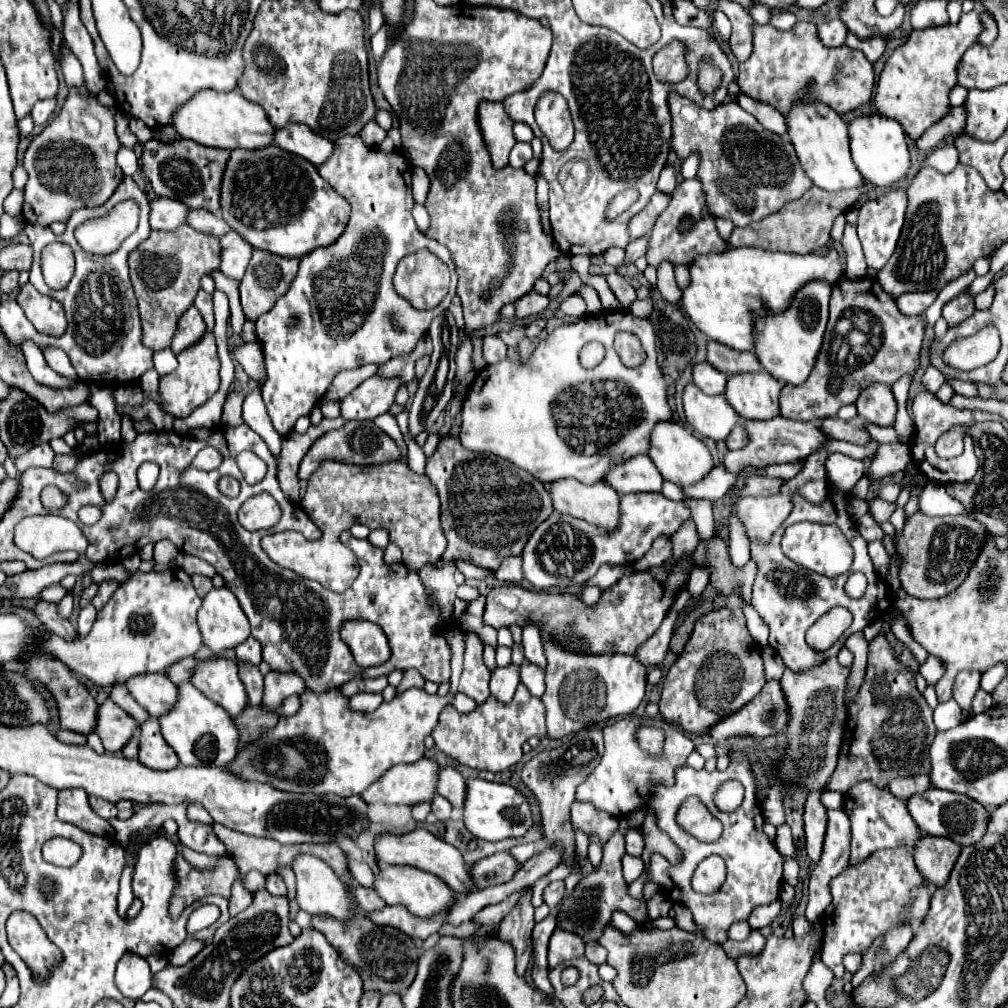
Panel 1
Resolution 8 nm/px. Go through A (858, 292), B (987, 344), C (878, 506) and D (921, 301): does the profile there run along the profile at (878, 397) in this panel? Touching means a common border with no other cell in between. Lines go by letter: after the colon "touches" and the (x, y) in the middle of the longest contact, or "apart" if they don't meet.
A: touches (868, 385)
B: apart
C: apart
D: apart

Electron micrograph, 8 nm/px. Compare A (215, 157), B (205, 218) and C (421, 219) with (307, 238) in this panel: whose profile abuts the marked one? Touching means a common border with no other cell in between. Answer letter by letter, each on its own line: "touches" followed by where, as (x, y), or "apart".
A: touches (221, 182)
B: touches (225, 221)
C: apart

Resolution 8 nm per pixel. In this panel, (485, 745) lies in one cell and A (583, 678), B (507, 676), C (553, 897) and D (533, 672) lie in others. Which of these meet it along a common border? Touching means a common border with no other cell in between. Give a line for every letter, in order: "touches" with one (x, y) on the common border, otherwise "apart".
A: touches (544, 715)
B: touches (502, 701)
C: apart
D: touches (528, 691)

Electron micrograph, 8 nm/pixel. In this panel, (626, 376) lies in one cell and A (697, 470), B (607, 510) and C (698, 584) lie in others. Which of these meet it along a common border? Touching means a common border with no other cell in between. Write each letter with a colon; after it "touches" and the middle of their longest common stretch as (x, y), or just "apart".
A: touches (652, 431)
B: touches (578, 480)
C: apart

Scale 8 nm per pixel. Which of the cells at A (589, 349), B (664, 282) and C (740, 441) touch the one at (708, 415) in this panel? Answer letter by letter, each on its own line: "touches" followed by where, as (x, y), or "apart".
A: apart
B: apart
C: touches (732, 429)

